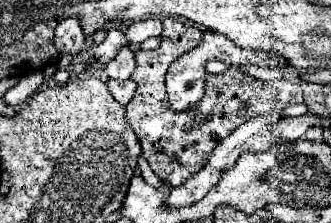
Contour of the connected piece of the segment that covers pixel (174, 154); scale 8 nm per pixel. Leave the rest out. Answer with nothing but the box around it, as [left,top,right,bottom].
[127,19,303,185]

